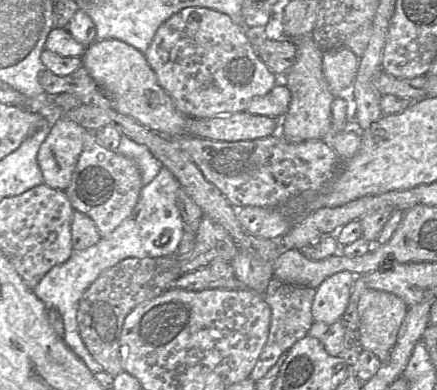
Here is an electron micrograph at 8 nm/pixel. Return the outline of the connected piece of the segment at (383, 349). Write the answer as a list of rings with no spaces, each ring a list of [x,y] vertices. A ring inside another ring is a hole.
[[[367,288],[358,301],[360,343],[382,363],[393,350],[408,306],[395,294]]]

